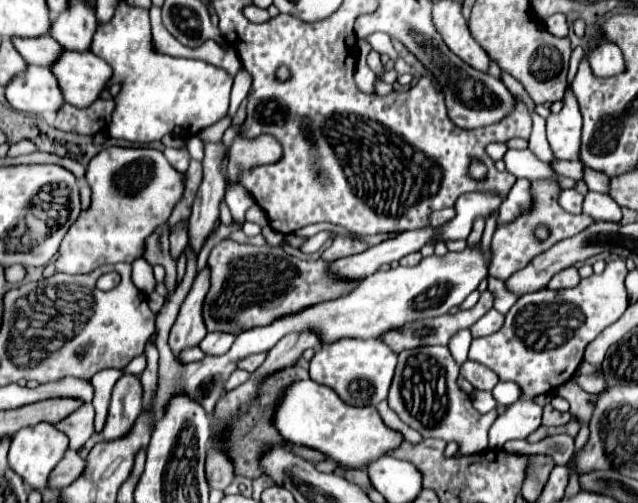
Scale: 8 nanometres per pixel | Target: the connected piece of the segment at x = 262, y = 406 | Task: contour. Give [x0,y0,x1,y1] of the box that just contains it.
[226,366,328,478]

